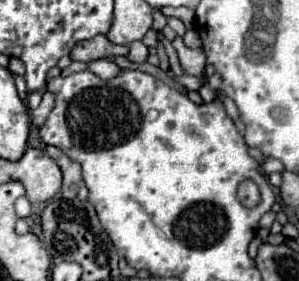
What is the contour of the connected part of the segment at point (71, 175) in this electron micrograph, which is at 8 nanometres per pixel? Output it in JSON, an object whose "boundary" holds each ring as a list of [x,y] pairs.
{"boundary":[[[46,145],[44,151],[60,165],[62,173],[64,173],[64,185],[61,186],[61,195],[63,199],[74,199],[78,189],[80,189],[80,181],[82,181],[82,167],[68,159],[60,149],[52,147],[52,145]]]}

